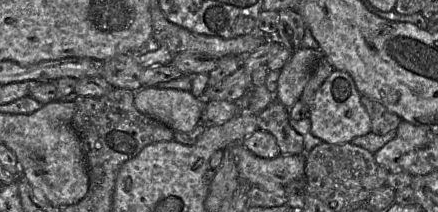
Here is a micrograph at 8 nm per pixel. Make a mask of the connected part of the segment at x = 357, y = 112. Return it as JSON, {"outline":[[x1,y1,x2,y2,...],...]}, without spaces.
{"outline":[[334,69,316,91,308,108,308,118,313,136,330,144,350,143,357,137,371,132,369,115,361,103,361,94,357,90,352,77]]}

